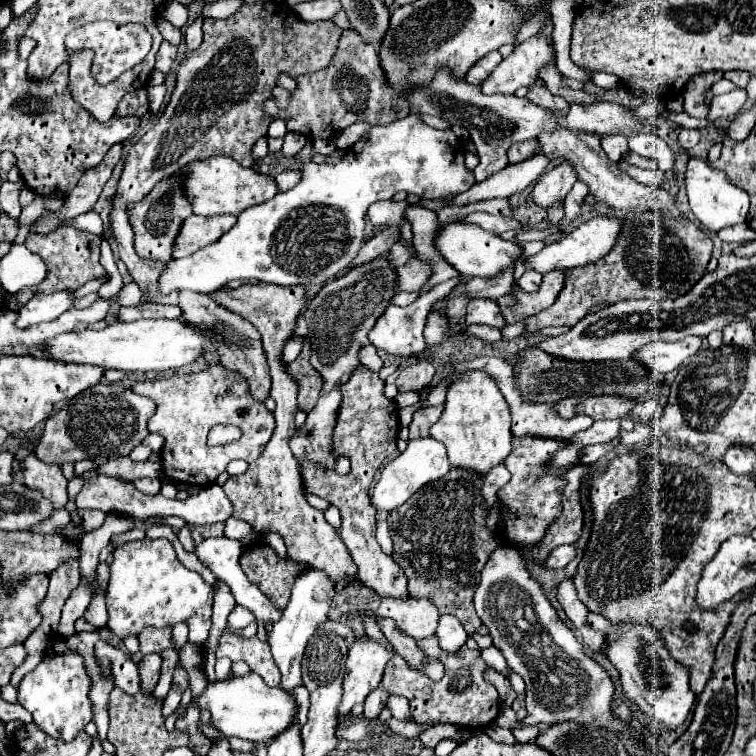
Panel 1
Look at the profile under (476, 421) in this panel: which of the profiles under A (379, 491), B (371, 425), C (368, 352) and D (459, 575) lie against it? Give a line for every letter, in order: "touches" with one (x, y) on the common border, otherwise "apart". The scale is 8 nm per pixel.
A: touches (445, 448)
B: apart
C: apart
D: touches (468, 469)

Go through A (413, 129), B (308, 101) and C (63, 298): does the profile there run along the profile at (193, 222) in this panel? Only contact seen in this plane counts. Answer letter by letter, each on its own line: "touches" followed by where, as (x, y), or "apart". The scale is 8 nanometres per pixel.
A: touches (208, 244)
B: apart
C: apart

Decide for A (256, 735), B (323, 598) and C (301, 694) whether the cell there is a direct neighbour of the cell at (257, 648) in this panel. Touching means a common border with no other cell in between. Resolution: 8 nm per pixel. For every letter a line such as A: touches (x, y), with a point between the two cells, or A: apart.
A: touches (264, 681)
B: touches (275, 663)
C: apart

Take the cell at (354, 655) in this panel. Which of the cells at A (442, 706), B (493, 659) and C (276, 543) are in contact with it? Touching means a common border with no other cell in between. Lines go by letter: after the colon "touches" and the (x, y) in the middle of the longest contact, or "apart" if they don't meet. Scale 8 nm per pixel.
A: touches (384, 668)
B: apart
C: apart

